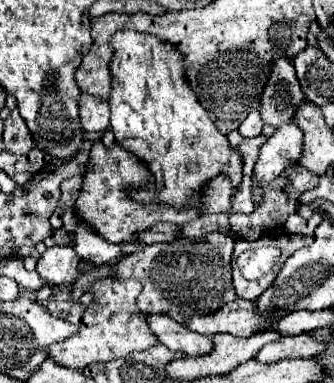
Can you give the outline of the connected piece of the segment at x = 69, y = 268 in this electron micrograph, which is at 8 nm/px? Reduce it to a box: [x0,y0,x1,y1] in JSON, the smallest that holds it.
[36,246,80,286]

